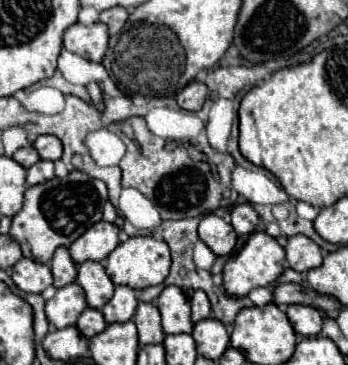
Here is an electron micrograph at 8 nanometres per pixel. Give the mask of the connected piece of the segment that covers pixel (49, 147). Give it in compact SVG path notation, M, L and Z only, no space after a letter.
M45 134L45 136L39 136L33 146L37 148L39 156L43 160L59 160L63 156L63 142L59 142L59 138L55 138L53 134Z

